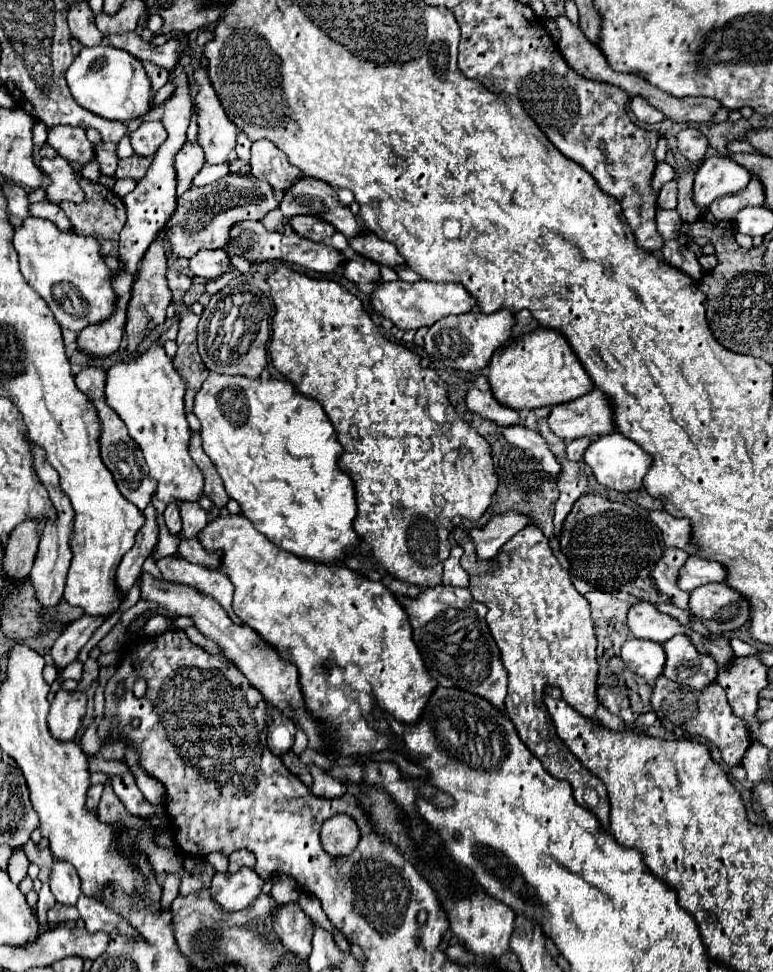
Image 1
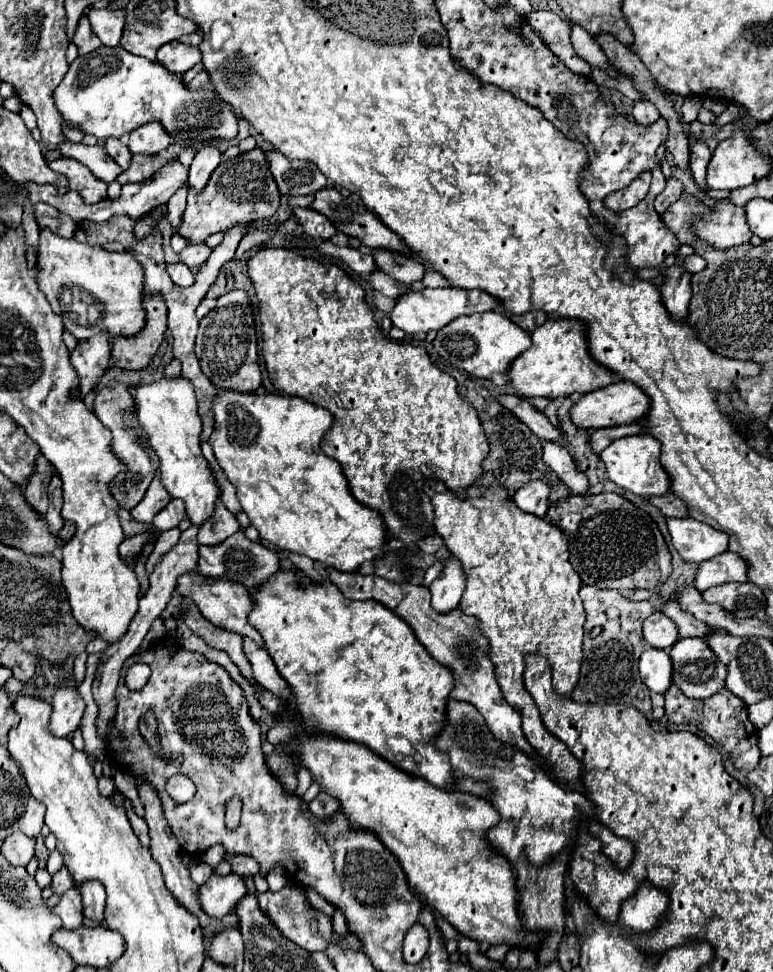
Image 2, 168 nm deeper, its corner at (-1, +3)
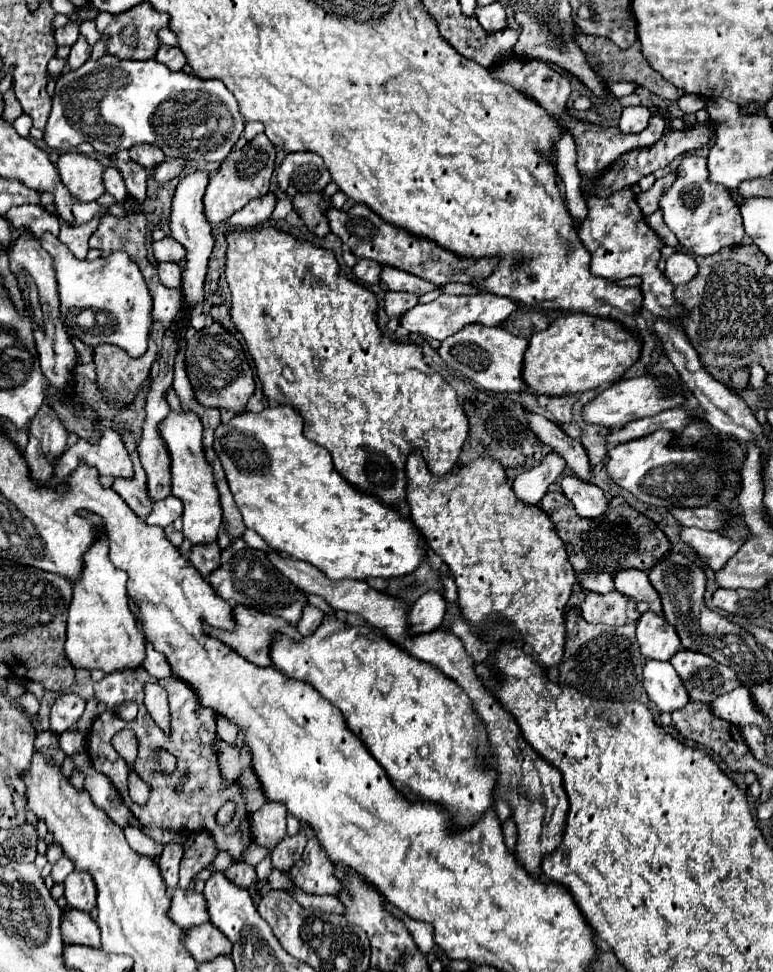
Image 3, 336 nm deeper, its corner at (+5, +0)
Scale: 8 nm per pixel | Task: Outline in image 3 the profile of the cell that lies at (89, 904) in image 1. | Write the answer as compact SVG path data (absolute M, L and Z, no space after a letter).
M71 872L65 878L63 886L65 886L67 906L73 906L73 908L85 910L85 912L91 912L97 906L97 890L95 890L93 878L89 878L89 874Z

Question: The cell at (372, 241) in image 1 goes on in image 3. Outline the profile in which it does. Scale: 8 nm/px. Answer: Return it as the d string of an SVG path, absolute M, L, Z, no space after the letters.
M383 266L381 270L381 282L389 288L389 290L397 290L397 292L413 292L413 294L425 294L435 290L437 286L431 282L425 282L409 272L391 268L391 266Z

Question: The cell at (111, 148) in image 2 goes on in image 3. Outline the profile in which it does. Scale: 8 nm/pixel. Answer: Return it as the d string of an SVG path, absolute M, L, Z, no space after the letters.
M111 156L111 162L117 166L117 170L121 172L125 184L127 184L127 192L137 198L137 200L145 200L145 184L147 184L147 172L143 166L139 166L137 162L121 162L117 158Z

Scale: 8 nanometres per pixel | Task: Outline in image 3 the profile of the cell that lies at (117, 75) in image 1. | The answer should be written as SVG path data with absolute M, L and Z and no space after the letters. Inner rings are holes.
M105 54L97 60L89 58L81 68L67 70L59 76L53 92L53 108L45 128L45 142L51 148L71 150L81 142L89 142L97 152L109 156L147 142L159 146L167 156L183 160L223 162L243 134L243 116L239 114L235 96L219 80L197 80L185 72L171 72L157 60L121 60ZM127 74L121 86L119 76Z

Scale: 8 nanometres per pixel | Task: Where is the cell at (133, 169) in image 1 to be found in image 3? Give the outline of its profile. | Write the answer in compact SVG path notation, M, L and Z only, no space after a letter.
M161 162L159 166L155 166L155 168L153 168L151 178L159 180L159 182L165 182L165 180L171 180L171 178L179 176L179 174L181 174L181 170L183 170L183 166L181 166L181 164L177 164L177 162Z

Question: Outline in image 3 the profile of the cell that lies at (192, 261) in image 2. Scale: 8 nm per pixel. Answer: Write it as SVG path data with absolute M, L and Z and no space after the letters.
M167 236L161 242L153 244L153 254L159 262L183 262L187 252L175 238Z

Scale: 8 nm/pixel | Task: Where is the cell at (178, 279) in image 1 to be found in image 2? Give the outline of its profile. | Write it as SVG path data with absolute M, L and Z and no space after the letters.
M173 263L173 265L167 265L167 273L171 277L171 281L179 287L189 287L193 283L193 273L191 269L185 265L185 263Z

